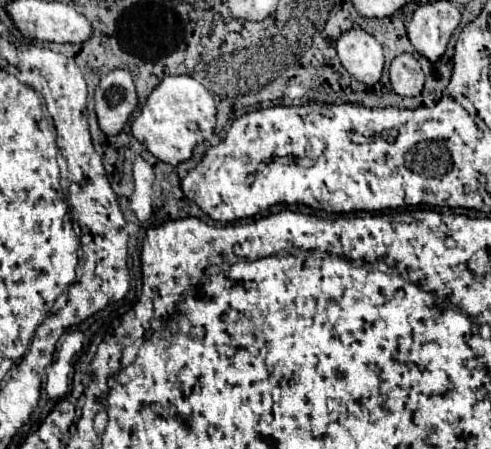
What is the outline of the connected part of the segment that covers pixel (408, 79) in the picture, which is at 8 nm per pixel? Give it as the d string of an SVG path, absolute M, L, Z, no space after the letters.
M402 53L390 65L390 83L398 95L418 97L424 87L424 71L410 53Z

